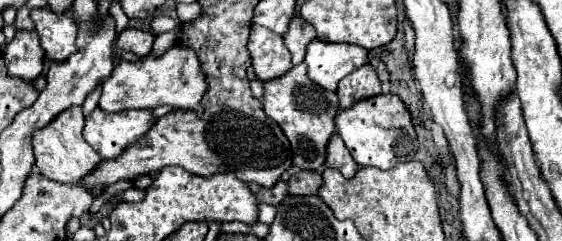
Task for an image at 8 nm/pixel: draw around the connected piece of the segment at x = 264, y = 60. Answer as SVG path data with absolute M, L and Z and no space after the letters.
M254 25L248 39L248 51L252 57L254 73L260 81L278 79L292 69L290 53L282 35L276 35L270 29Z

